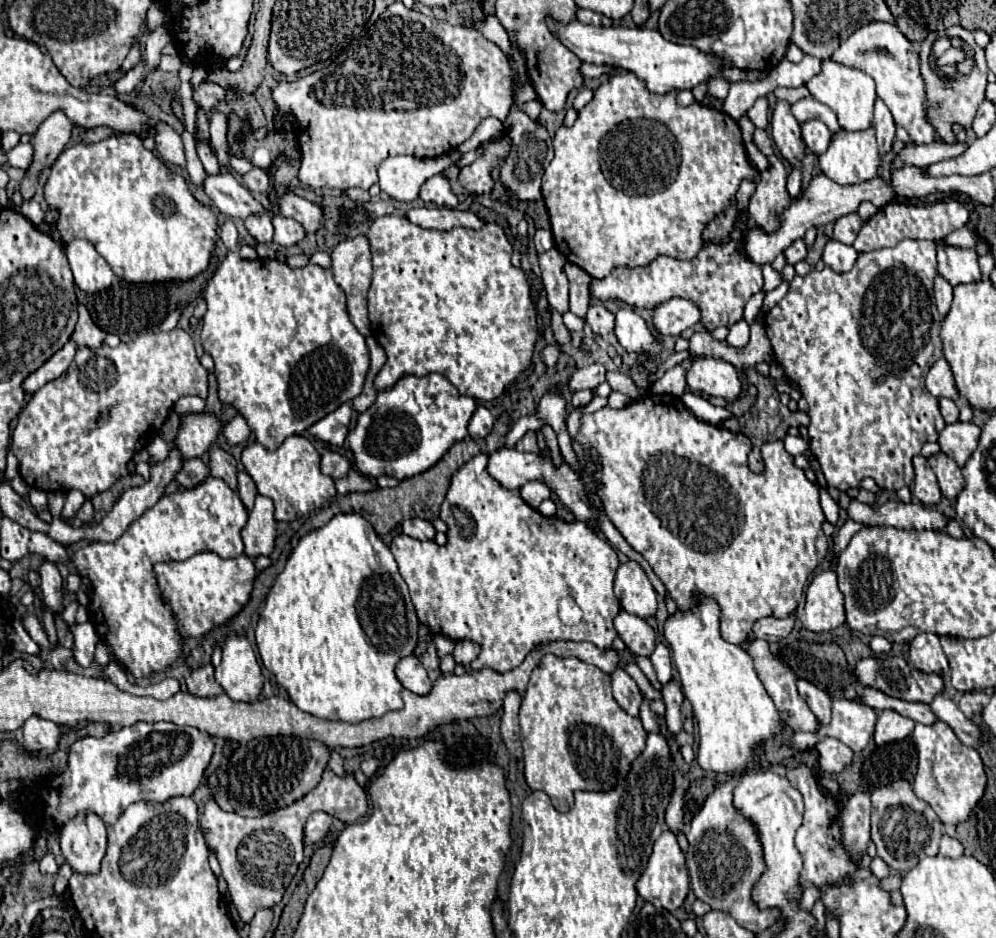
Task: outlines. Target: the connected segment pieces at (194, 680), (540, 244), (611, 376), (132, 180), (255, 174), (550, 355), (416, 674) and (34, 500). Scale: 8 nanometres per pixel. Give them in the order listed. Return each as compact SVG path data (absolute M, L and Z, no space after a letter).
M203 665L199 669L193 669L193 675L189 675L187 683L187 691L195 697L217 697L219 693L223 693L223 689L215 683L213 679L213 665Z
M537 229L535 233L535 247L537 247L537 253L545 253L553 247L553 233L547 231L547 229Z
M607 371L607 383L611 385L613 391L621 391L621 393L629 395L631 401L635 401L637 397L643 397L643 395L645 395L643 391L639 391L639 389L633 385L633 381L631 381L629 377L625 377L625 375L619 373L619 371Z
M111 135L97 143L67 147L51 167L43 195L47 207L57 211L55 227L63 241L91 241L113 273L129 283L191 279L207 269L215 249L217 215L193 197L187 181L179 173L171 171L153 151L143 147L141 137Z
M253 167L249 173L243 175L243 185L253 193L263 193L269 187L269 177L267 177L267 173L263 169Z
M547 345L547 347L541 351L541 359L543 359L543 363L547 365L547 367L555 367L557 361L559 361L559 353L561 353L561 349L557 349L557 347L553 347L553 345Z
M415 655L403 657L395 667L395 675L405 689L409 689L417 695L425 695L431 689L431 681L427 677L427 671Z
M31 489L29 501L31 501L31 505L33 505L37 511L47 509L47 495L45 495L45 491L41 491L41 489Z

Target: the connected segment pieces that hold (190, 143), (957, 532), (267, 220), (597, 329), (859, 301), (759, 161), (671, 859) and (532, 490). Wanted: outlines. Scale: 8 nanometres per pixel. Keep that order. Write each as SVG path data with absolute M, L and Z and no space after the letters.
M183 135L183 145L185 145L185 159L187 159L187 173L193 183L201 185L201 177L205 177L205 169L195 153L195 141L191 135Z
M951 519L949 525L947 525L943 531L949 533L951 537L955 537L955 539L971 539L971 537L973 537L971 533L967 533L967 531L961 527L961 523L959 523L957 519Z
M253 213L245 219L245 227L249 231L249 235L257 241L257 243L271 243L273 237L273 225L271 225L271 217L269 213Z
M601 303L589 307L585 321L593 329L593 333L597 333L601 337L605 337L609 331L613 331L613 325L615 325L613 313L609 309L605 309Z
M905 239L897 247L891 249L877 249L869 253L859 253L857 263L847 273L835 273L831 267L825 267L823 271L811 271L805 277L795 277L789 285L787 295L765 315L765 331L771 341L771 347L775 351L777 363L785 369L787 379L801 391L803 399L809 403L807 415L811 417L809 435L811 435L811 451L817 457L821 471L825 475L825 481L829 487L837 487L841 491L847 491L849 487L859 487L861 479L871 477L881 489L899 491L901 487L911 485L915 473L913 473L913 457L919 455L921 445L927 441L935 441L937 433L945 427L945 421L939 413L937 399L925 389L925 373L929 369L929 363L933 359L943 357L943 343L939 337L941 329L941 315L937 313L937 307L933 305L933 279L937 275L937 259L935 259L935 241L913 241Z
M751 141L751 143L745 145L745 149L747 149L747 157L749 157L749 161L751 161L757 169L763 169L765 163L767 163L767 159L765 159L765 155L757 149L757 145Z
M671 831L661 833L661 837L655 841L647 869L643 871L643 875L639 877L635 887L637 887L637 893L645 901L653 903L655 907L675 911L683 905L687 891L689 891L689 875L687 875L687 867L685 867L685 857L677 845L677 837Z
M529 481L529 483L525 483L525 485L519 489L519 493L521 493L521 499L523 499L529 507L533 507L533 509L537 509L539 503L545 501L545 499L549 499L549 495L551 495L549 487L547 487L545 483L541 483L541 481Z

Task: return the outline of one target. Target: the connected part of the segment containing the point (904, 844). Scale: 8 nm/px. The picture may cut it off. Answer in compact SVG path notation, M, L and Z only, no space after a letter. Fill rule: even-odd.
M895 781L885 787L877 787L871 795L873 817L871 817L871 839L877 845L877 855L895 871L907 873L921 857L937 855L939 841L943 835L943 823L935 815L929 803L919 799L907 781Z

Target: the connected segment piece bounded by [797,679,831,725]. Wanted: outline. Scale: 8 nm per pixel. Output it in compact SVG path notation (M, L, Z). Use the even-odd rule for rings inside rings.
M801 679L797 681L797 689L799 689L799 695L807 701L817 721L823 725L829 725L831 723L831 697L825 691L817 689L815 685L809 685L809 681L801 681Z

